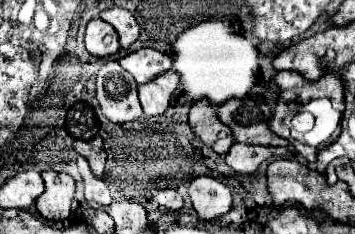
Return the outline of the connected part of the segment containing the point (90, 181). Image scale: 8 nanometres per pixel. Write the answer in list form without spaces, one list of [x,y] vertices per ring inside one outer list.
[[[77,157],[77,165],[79,165],[81,177],[83,177],[83,185],[85,185],[85,199],[95,201],[99,205],[111,205],[113,199],[111,199],[111,191],[109,191],[107,183],[91,173],[91,169],[83,157]]]

